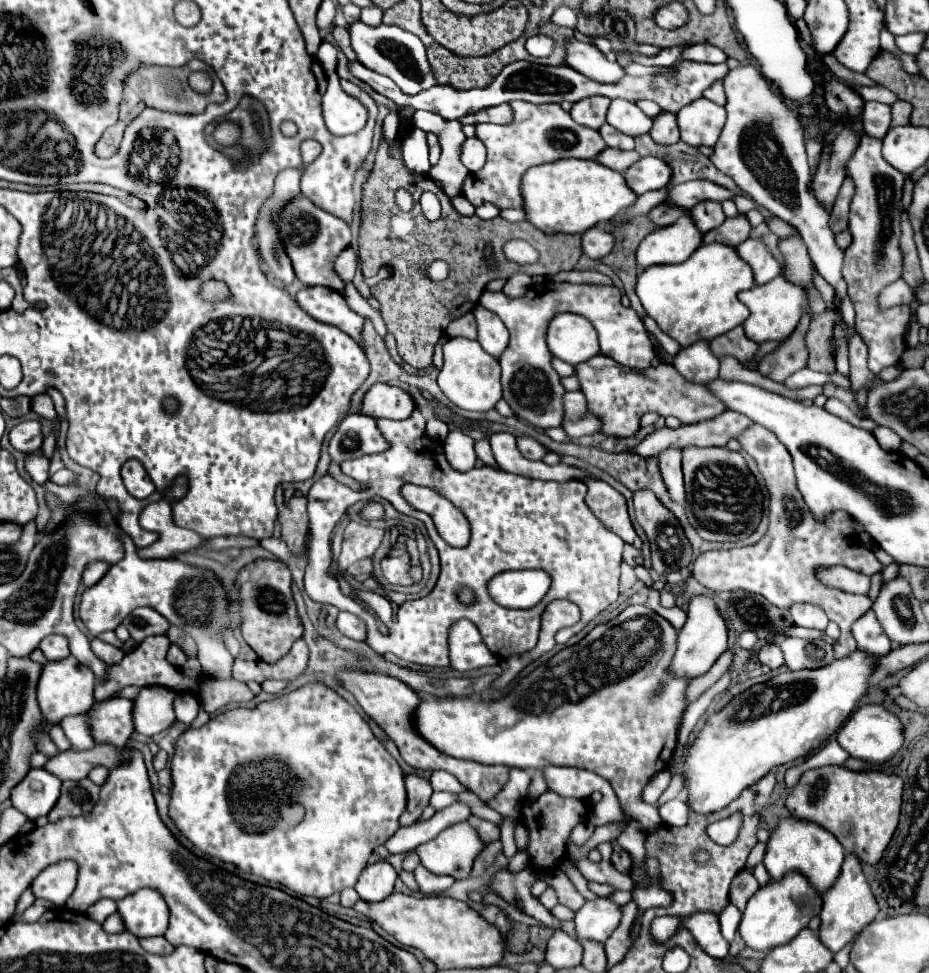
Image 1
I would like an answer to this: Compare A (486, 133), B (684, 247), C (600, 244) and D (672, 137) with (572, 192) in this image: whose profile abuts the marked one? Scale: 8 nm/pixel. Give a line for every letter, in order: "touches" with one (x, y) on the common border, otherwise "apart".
A: touches (546, 163)
B: apart
C: touches (591, 227)
D: apart

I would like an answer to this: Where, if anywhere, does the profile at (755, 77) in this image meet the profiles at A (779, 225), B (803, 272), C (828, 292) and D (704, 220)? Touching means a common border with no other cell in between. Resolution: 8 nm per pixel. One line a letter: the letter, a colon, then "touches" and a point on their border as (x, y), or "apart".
A: touches (786, 222)
B: touches (807, 249)
C: touches (829, 285)
D: apart

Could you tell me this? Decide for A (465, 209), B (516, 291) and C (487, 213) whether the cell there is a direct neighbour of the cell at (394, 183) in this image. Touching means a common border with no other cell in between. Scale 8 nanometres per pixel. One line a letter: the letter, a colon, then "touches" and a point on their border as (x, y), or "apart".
A: touches (457, 211)
B: touches (523, 273)
C: touches (485, 219)

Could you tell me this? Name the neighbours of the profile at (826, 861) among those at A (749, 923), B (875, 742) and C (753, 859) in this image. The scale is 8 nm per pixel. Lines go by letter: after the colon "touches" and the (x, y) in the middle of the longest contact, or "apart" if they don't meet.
A: touches (803, 877)
B: apart
C: touches (765, 853)

